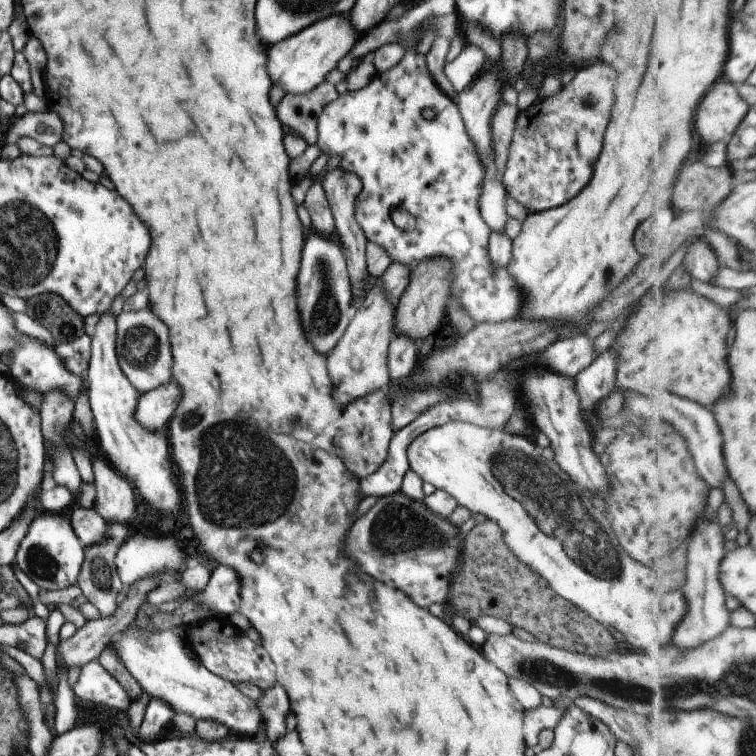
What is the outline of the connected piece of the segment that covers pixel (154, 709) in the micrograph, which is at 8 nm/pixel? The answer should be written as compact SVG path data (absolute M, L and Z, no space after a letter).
M151 698L140 728L138 728L137 737L142 742L148 743L158 740L158 732L160 732L162 726L172 722L175 715L174 708L168 702L164 702L160 698Z

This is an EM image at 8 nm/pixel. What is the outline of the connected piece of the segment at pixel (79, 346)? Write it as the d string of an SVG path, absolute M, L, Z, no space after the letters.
M84 334L72 342L57 345L54 352L64 362L66 370L72 372L74 376L78 376L83 372L87 372L91 357L91 342L91 337Z

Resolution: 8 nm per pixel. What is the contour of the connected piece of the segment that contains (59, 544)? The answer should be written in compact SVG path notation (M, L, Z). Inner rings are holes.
M44 510L38 513L30 524L14 563L18 564L18 568L42 590L60 590L72 586L77 581L84 562L83 548L72 528L69 516L63 512Z

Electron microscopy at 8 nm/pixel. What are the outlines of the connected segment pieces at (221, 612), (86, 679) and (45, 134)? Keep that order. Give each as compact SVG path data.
M216 565L204 591L191 597L196 605L211 610L216 617L226 620L241 607L240 578L234 568Z
M97 660L81 667L80 677L72 687L80 703L108 708L113 712L117 709L127 711L134 703L126 688L122 688L120 682L116 682L116 678L106 668L102 668Z
M49 109L42 112L28 112L17 118L16 122L3 134L1 150L8 145L16 144L22 137L34 138L36 142L44 146L54 147L62 141L62 134L64 134L64 124L56 112Z

